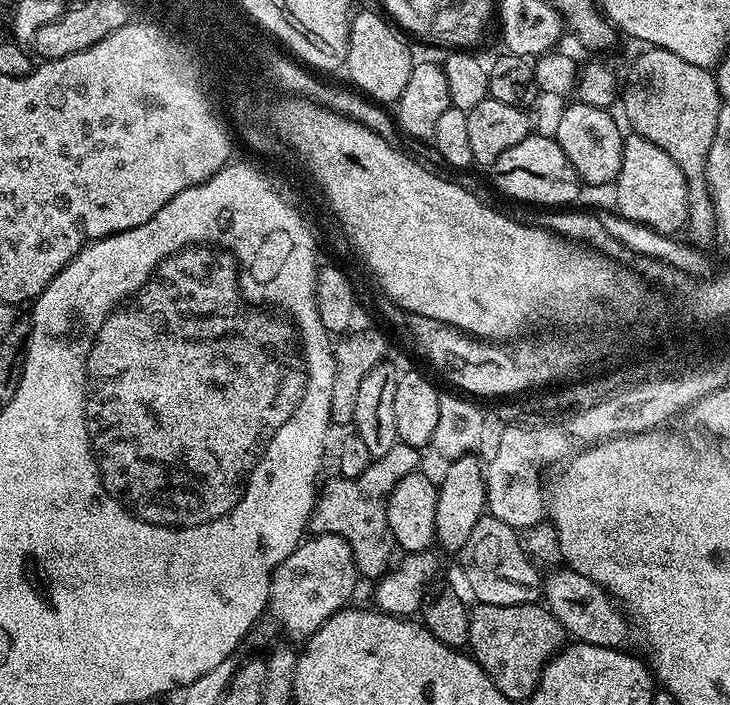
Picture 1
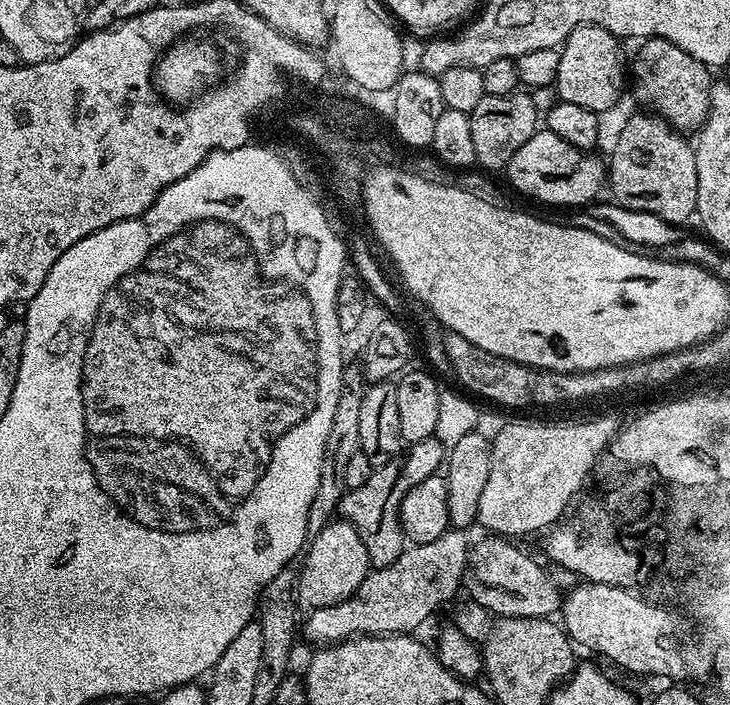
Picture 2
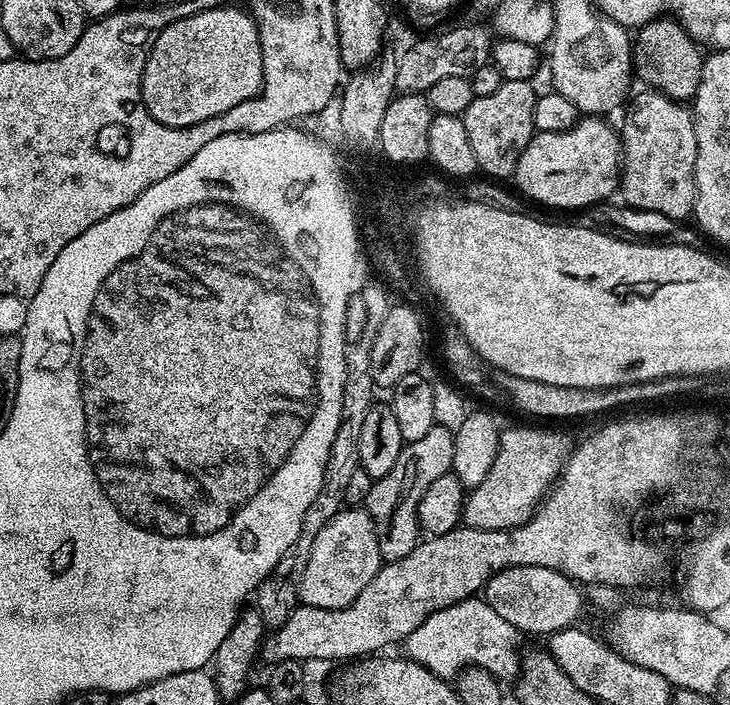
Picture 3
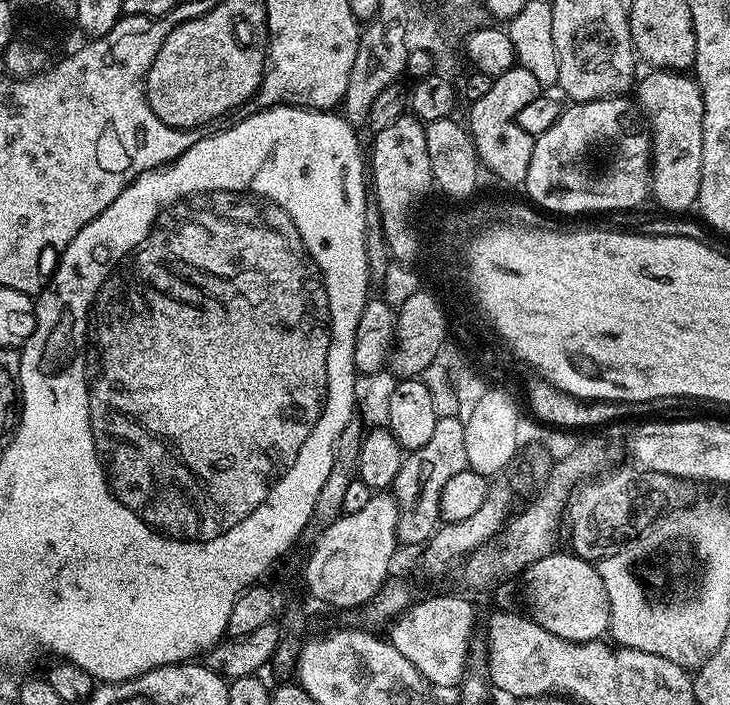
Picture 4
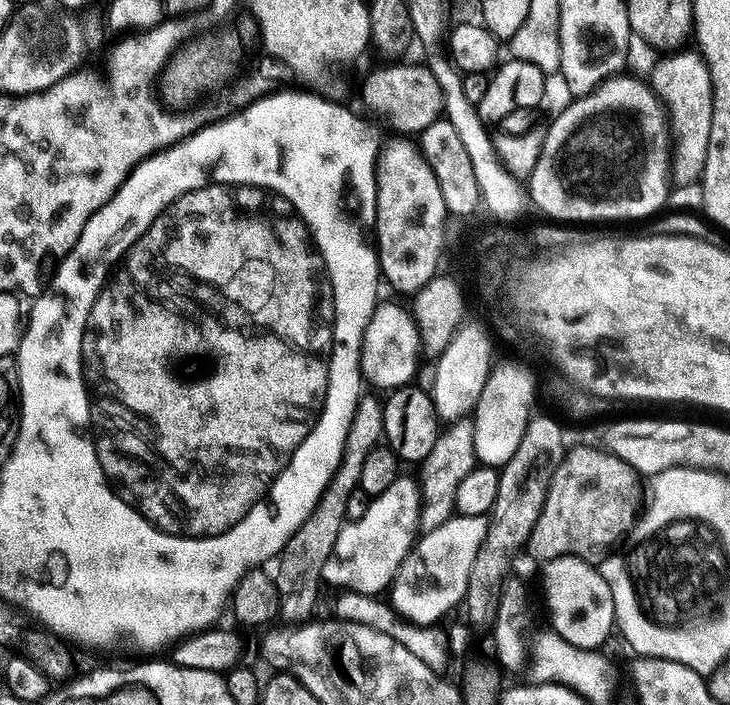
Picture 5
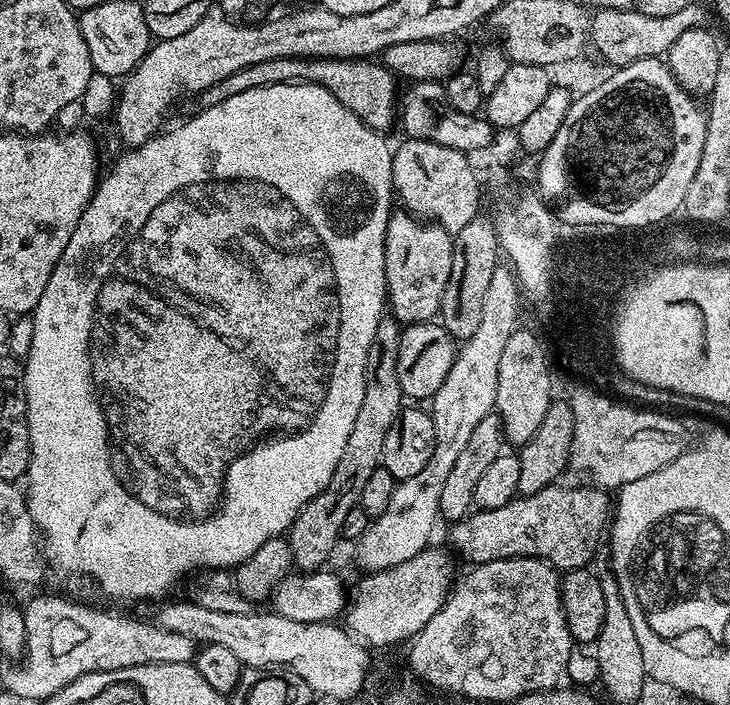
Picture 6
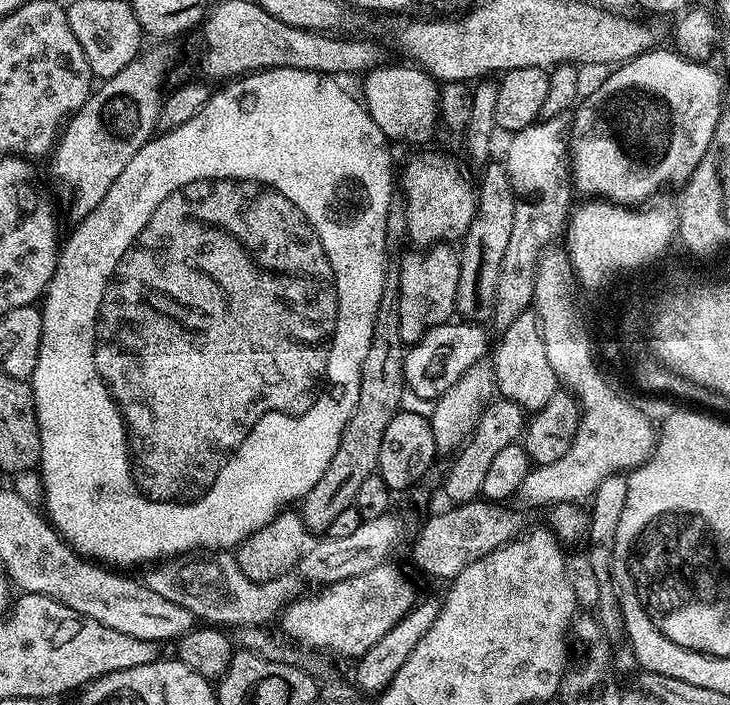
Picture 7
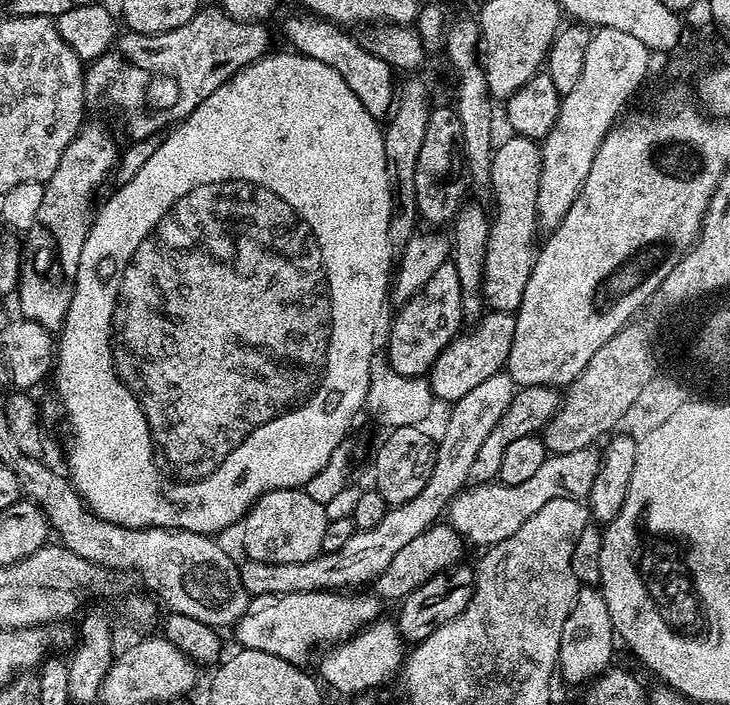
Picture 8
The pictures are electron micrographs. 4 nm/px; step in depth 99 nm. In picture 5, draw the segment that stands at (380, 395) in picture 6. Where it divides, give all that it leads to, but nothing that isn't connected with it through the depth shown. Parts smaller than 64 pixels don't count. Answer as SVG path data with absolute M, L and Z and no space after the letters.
M361 395L354 410L354 418L350 422L350 430L346 434L340 465L334 470L310 518L306 518L306 522L302 522L302 526L294 530L278 557L280 573L275 573L274 579L276 589L280 592L278 616L285 625L303 624L313 615L316 590L322 586L322 566L326 566L326 558L332 556L334 542L338 542L338 534L346 523L346 502L350 502L350 494L354 494L360 487L362 466L365 465L366 458L383 440L384 406L381 397Z

